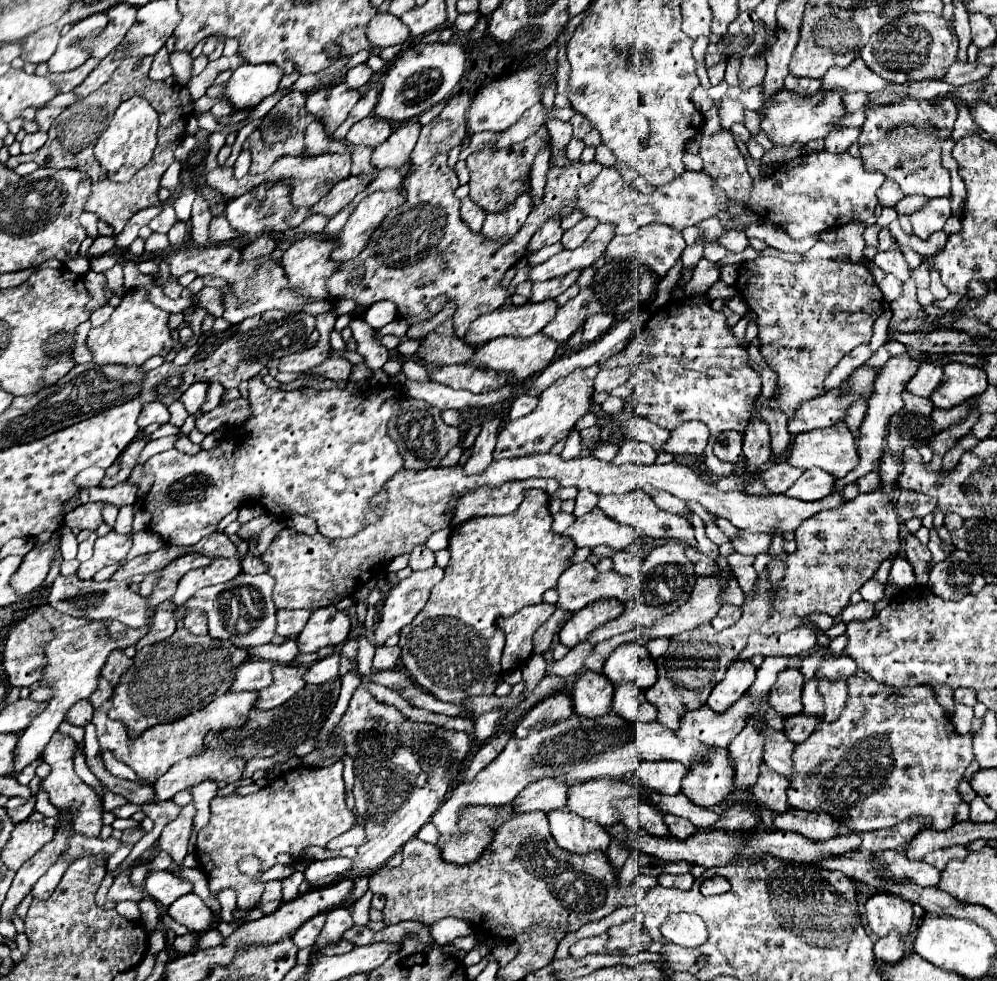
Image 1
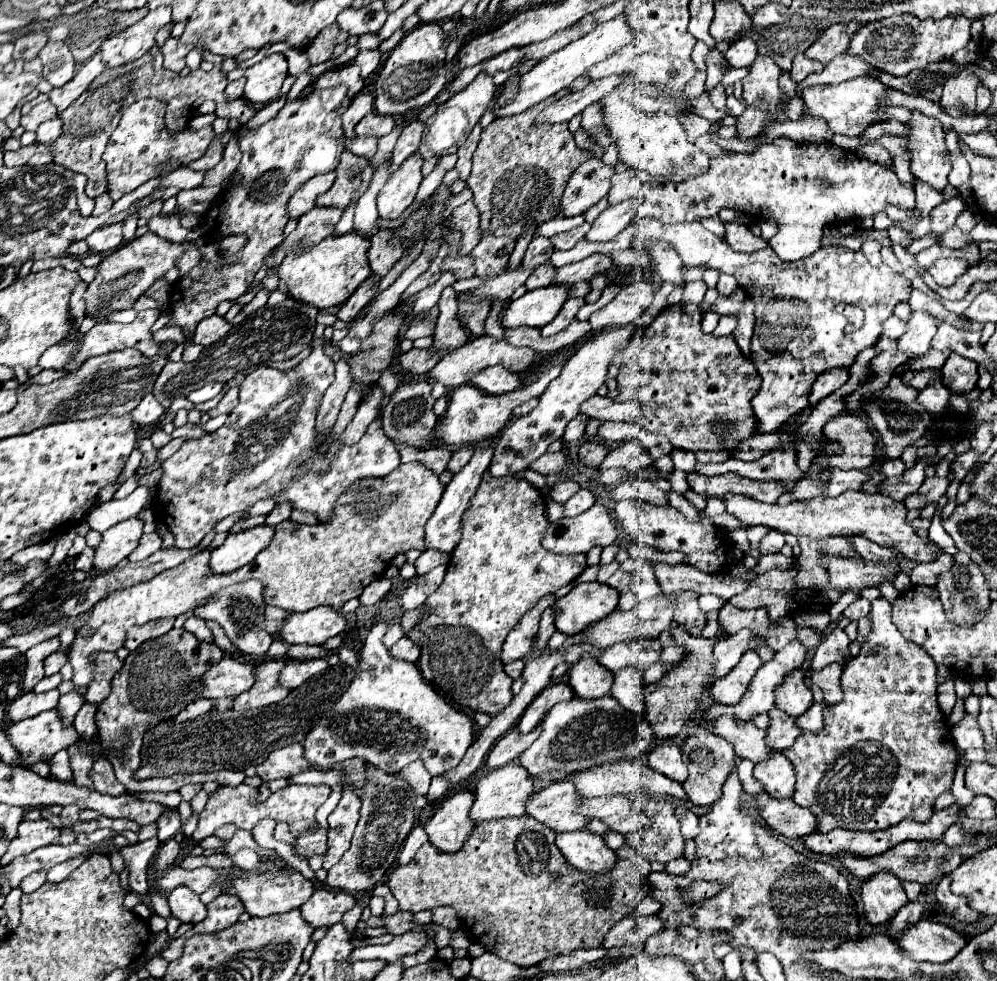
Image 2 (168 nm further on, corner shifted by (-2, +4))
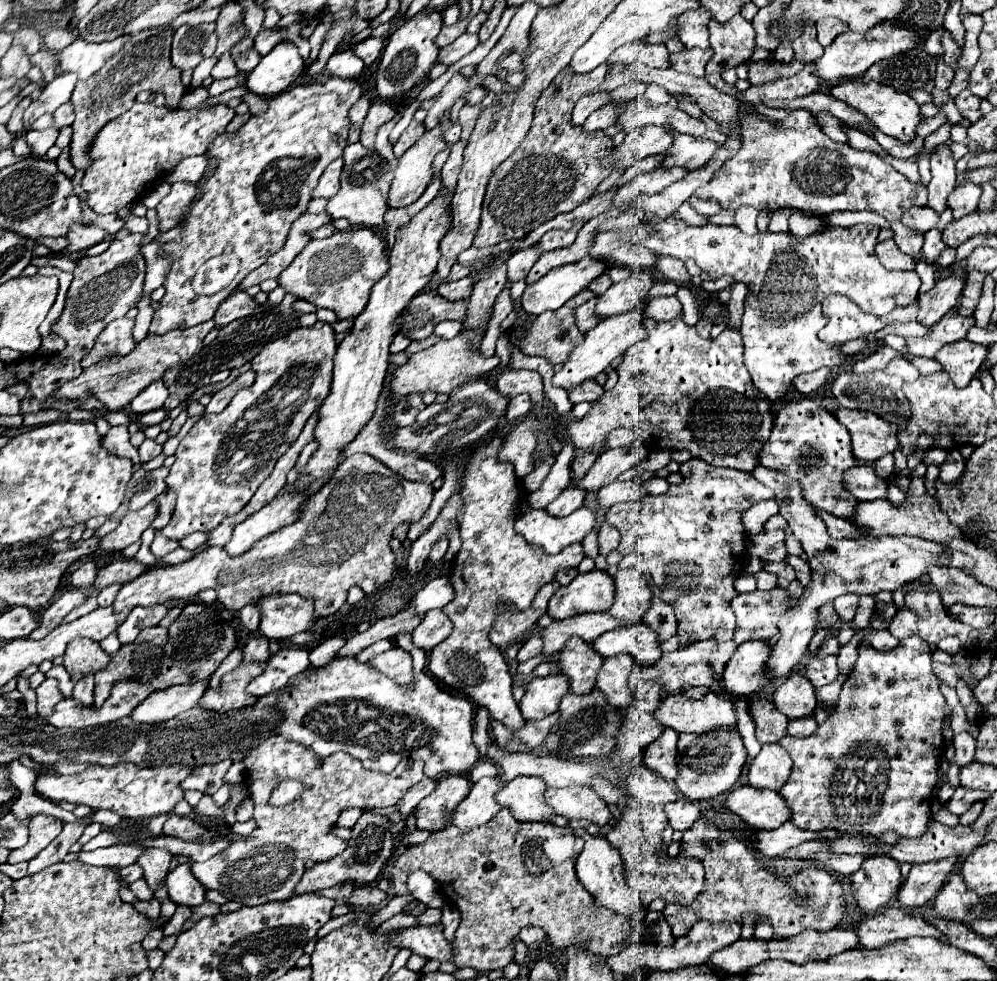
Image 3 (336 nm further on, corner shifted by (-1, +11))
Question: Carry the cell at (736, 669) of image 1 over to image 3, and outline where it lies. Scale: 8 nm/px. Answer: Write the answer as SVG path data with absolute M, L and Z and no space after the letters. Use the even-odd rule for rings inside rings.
M747 641L739 645L723 671L721 687L733 697L765 691L771 685L765 673L767 657L769 645L765 641Z

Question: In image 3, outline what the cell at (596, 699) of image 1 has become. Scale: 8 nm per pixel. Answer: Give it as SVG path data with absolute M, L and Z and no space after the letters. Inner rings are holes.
M573 639L561 651L559 667L561 673L569 677L569 691L573 693L591 693L597 683L597 673L603 665L603 657L583 639Z

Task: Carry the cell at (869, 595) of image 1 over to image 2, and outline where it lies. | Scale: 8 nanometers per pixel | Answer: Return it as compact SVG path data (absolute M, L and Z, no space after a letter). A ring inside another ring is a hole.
M878 598L872 602L872 610L868 614L870 618L870 634L868 634L868 640L862 642L862 648L860 652L878 652L878 654L858 654L856 658L852 658L846 666L844 666L844 672L842 672L842 692L844 692L844 698L834 704L834 706L828 706L824 708L824 728L822 732L818 734L800 734L796 738L796 742L784 750L784 756L792 762L794 770L796 770L796 790L794 790L794 796L792 800L802 806L802 808L808 808L814 816L816 816L816 822L818 822L818 832L830 832L834 828L848 828L848 830L864 830L864 832L872 832L872 830L884 830L884 828L890 828L902 820L914 820L914 822L928 822L932 812L934 812L934 800L942 794L942 792L948 792L950 786L952 786L952 780L954 780L954 772L956 772L956 766L958 766L958 752L956 752L956 744L954 744L954 738L950 734L950 726L946 724L946 716L940 712L938 708L938 696L936 696L936 688L938 688L938 682L936 682L936 664L932 660L932 656L928 656L928 652L924 652L924 648L920 648L918 644L912 644L910 640L906 640L898 628L892 624L890 620L890 612L892 612L892 606L886 602L886 598Z

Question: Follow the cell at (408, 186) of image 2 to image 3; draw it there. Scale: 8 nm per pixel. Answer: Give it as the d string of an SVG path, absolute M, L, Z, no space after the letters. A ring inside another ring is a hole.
M439 125L431 131L425 131L425 135L399 157L387 199L389 207L409 207L427 189L433 175L431 163L435 155L445 149L445 141L441 141L439 135Z

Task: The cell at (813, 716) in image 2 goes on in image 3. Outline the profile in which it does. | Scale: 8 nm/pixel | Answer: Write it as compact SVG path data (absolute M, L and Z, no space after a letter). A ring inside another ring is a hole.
M801 717L801 719L793 719L787 725L787 733L795 735L795 737L809 737L811 733L815 733L817 723L813 717Z

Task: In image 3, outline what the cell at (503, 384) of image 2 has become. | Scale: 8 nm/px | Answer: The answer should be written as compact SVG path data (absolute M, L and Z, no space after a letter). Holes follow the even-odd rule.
M507 367L497 375L495 385L497 385L499 393L509 395L509 397L527 393L527 395L531 395L533 403L543 399L543 383L541 383L541 375L537 371Z

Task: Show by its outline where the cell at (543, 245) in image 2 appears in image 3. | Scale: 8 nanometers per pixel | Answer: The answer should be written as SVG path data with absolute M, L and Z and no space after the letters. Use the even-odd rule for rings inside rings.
M533 245L529 249L523 249L523 251L517 251L509 257L507 265L509 265L509 271L507 271L507 277L511 281L519 281L519 279L525 279L527 273L531 271L531 267L537 263L539 259L539 245Z

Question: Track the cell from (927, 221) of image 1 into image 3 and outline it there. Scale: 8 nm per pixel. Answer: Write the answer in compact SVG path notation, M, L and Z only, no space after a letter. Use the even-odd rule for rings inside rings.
M961 185L955 187L953 193L947 197L947 207L953 211L953 219L965 217L967 213L977 211L977 201L981 197L979 185Z

